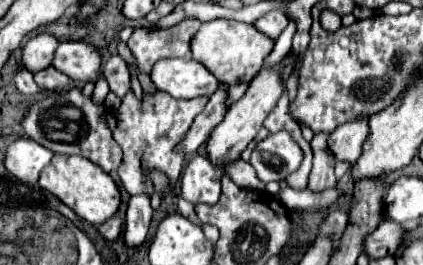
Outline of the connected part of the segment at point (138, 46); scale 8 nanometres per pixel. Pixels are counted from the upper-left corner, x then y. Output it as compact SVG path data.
M184 18L182 22L164 30L136 28L128 40L128 48L134 54L138 68L150 74L158 60L186 56L186 50L190 50L190 40L200 24L202 22L196 18Z

